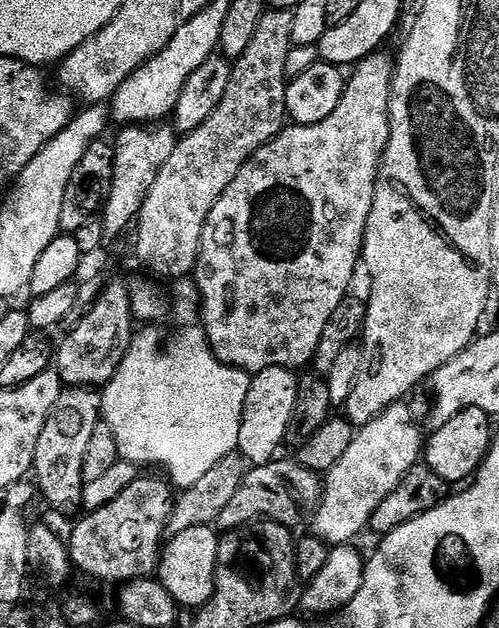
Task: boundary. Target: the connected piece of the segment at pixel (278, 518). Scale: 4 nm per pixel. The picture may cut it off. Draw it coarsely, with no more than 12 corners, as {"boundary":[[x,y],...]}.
{"boundary":[[294,458],[251,467],[217,527],[307,523],[319,473]]}

